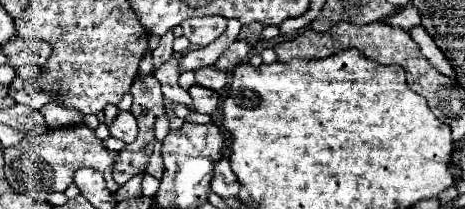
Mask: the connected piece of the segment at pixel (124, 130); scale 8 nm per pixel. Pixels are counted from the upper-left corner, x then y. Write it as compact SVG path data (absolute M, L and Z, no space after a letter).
M121 111L113 119L113 123L109 125L109 131L111 131L113 137L119 137L121 141L131 143L135 139L135 135L137 135L137 121L135 121L133 113L131 111Z

